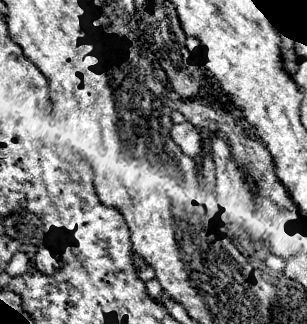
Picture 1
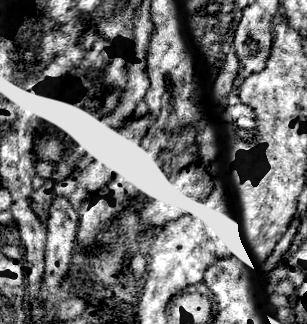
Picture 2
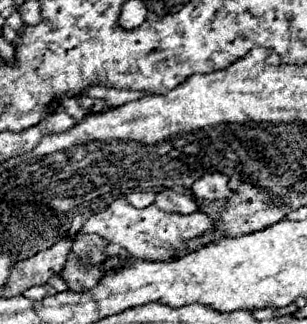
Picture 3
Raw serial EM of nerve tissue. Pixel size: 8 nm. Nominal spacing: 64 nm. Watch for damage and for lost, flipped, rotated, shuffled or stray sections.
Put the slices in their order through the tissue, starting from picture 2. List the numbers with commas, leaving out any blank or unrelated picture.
2, 3, 1

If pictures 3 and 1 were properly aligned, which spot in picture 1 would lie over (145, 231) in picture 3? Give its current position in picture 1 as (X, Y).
(242, 192)

